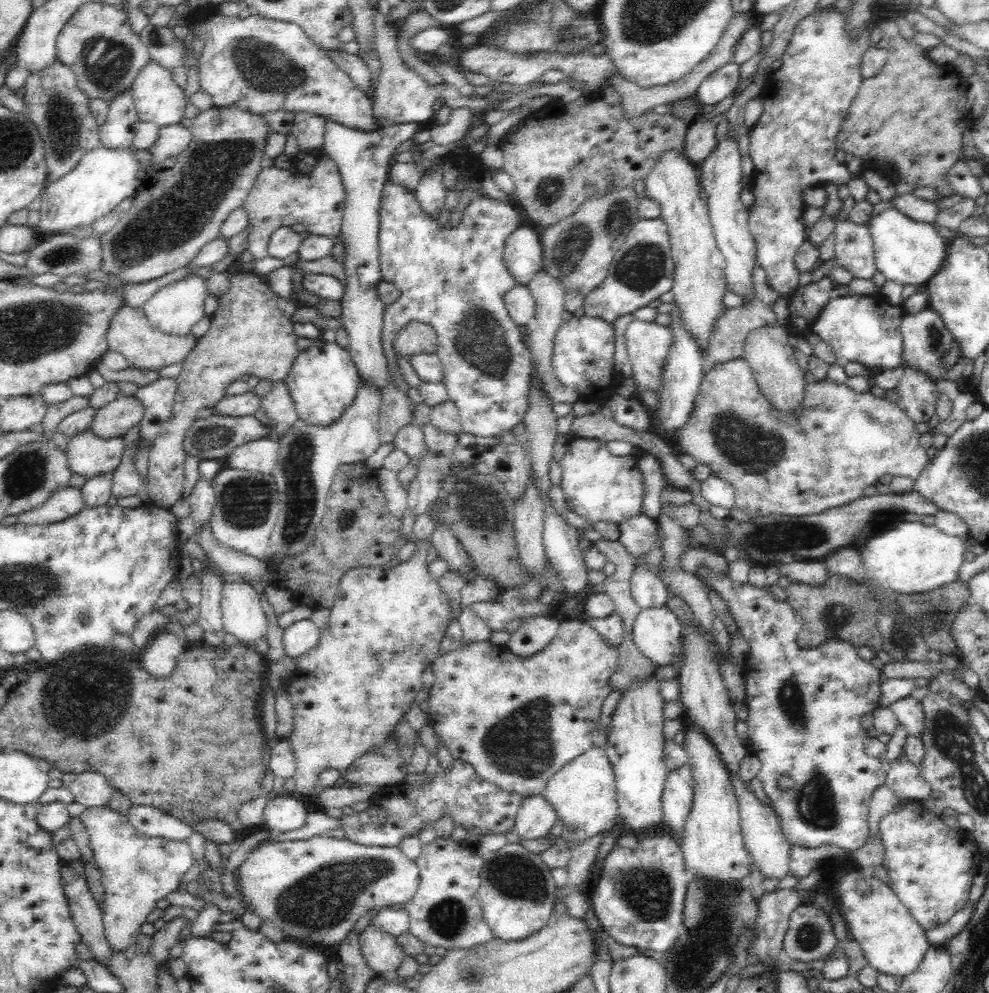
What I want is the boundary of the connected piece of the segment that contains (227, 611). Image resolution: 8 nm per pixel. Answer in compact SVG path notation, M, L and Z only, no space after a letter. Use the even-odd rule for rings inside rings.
M231 577L224 584L223 598L221 601L222 622L224 630L228 634L235 636L239 644L244 644L254 648L258 640L267 640L268 636L268 618L262 609L260 595L246 582L240 578Z

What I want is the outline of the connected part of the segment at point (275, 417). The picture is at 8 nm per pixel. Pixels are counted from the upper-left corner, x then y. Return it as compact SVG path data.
M274 381L273 386L269 394L259 399L260 411L265 413L260 416L268 417L279 430L292 428L298 418L288 389L282 381Z

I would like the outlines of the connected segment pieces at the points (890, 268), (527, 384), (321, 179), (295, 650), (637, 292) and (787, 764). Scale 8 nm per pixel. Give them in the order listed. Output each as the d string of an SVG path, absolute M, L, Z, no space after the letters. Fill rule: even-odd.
M893 207L874 215L867 227L873 240L875 265L887 280L925 286L942 266L948 241L936 233L932 224L914 222Z
M388 180L384 184L383 192L380 199L379 208L379 227L377 234L377 247L379 252L379 265L380 274L382 280L393 282L396 288L400 291L400 296L396 302L385 305L383 314L383 328L382 328L382 346L386 356L394 354L392 349L392 339L396 336L396 333L400 328L404 328L412 322L420 322L422 324L428 324L434 329L437 336L437 355L440 359L441 365L444 371L444 385L447 388L449 400L455 404L458 409L458 414L462 423L463 432L473 434L477 437L489 437L496 436L505 430L512 429L512 427L520 422L526 414L526 410L530 408L530 390L532 390L532 372L533 372L533 360L531 354L525 344L525 331L518 327L514 320L510 317L508 307L504 302L504 294L510 292L514 286L517 285L516 279L512 277L508 267L503 259L503 250L506 237L517 227L520 226L520 214L512 208L512 204L508 200L492 199L487 195L477 194L472 200L463 208L462 217L456 226L453 226L449 221L445 224L441 224L438 221L438 216L432 215L432 213L426 213L416 198L415 192L395 184Z
M327 155L317 158L317 165L314 166L312 175L304 175L295 169L279 170L276 167L264 169L259 173L254 189L248 194L248 198L244 200L242 206L248 210L248 225L250 225L250 236L248 236L248 252L252 254L254 261L261 258L269 261L267 246L270 240L271 232L277 226L294 226L301 230L305 230L308 234L318 236L333 237L341 232L342 220L346 206L346 190L341 173L337 168L337 164Z
M311 619L294 622L283 630L283 646L288 657L298 659L309 654L320 640L321 628Z
M660 218L640 219L634 223L626 242L616 251L604 282L583 300L585 316L614 325L624 315L634 315L639 308L670 292L673 287L675 262L671 253L666 221Z
M698 566L694 574L709 592L716 593L726 603L737 631L749 644L750 653L743 665L749 745L761 762L757 778L768 798L774 802L781 831L790 844L808 848L835 844L849 852L860 850L869 838L872 791L885 784L887 773L882 769L883 759L866 754L864 740L870 730L866 730L861 722L864 714L872 713L880 706L880 671L868 660L860 658L851 642L836 637L830 637L828 643L820 647L800 647L797 634L803 626L802 615L790 604L778 600L768 587L737 584L728 572L719 574L708 566ZM780 775L790 775L794 781L794 786L784 794L776 790L775 780Z

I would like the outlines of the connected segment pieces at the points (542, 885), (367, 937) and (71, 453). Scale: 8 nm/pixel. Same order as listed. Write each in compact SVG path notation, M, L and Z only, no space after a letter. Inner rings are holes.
M518 843L505 844L496 852L482 852L484 866L482 885L477 897L483 910L484 918L494 936L506 942L524 940L540 932L550 920L557 884L539 854L534 854Z
M372 922L359 933L360 949L376 974L396 972L402 964L405 952L396 938L397 936L372 925Z
M88 429L70 437L66 454L72 471L89 479L116 469L124 450L126 442L122 435L102 438L96 431Z

